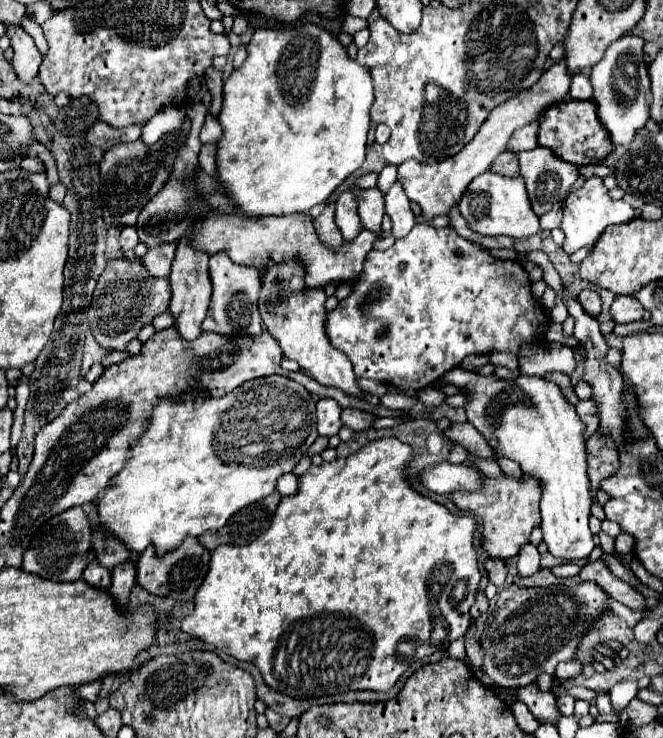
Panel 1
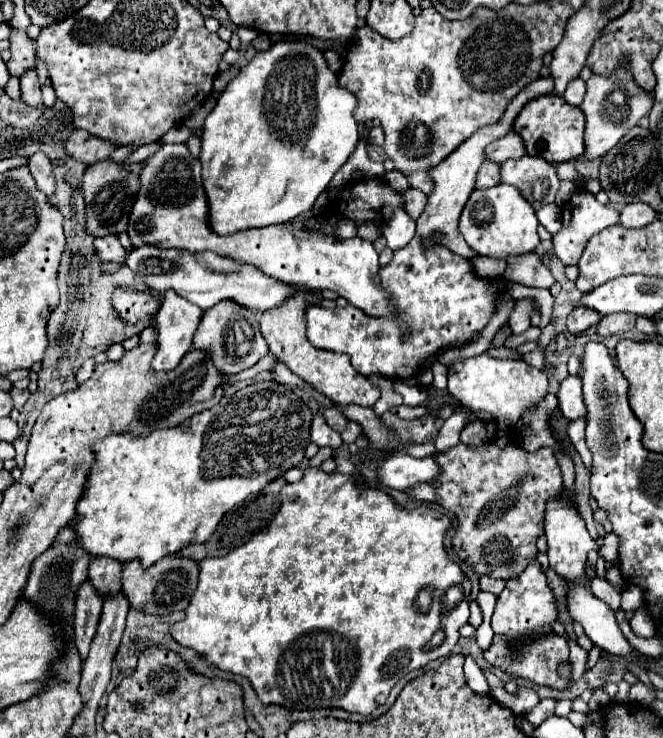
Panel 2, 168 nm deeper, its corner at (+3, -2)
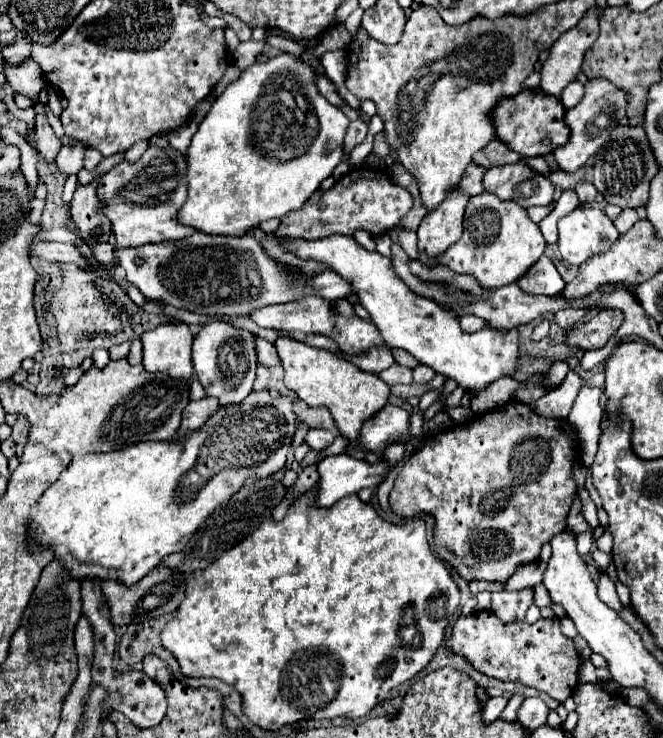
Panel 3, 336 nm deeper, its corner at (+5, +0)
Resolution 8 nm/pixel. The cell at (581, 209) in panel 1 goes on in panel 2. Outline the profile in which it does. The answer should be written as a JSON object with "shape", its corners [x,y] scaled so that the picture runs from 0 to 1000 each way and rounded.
{"shape":[[[884,257],[866,260],[866,266],[860,268],[860,274],[857,274],[854,279],[848,279],[848,309],[845,309],[845,314],[833,322],[839,347],[842,347],[842,350],[848,352],[848,358],[854,358],[854,360],[872,358],[872,352],[875,352],[875,347],[878,347],[878,341],[881,341],[884,331],[887,331],[887,325],[890,325],[896,317],[908,314],[911,309],[929,304],[929,295],[932,295],[932,285],[905,276],[890,260],[884,260]]]}

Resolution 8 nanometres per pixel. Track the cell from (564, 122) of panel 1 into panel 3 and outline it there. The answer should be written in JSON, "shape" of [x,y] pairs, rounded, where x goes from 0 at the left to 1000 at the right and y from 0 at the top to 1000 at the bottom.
{"shape":[[[814,119],[787,122],[775,133],[757,133],[757,138],[751,138],[745,146],[748,184],[757,187],[787,214],[824,211],[860,190],[860,176],[851,165],[851,154],[854,149],[848,146],[845,133],[827,130]]]}

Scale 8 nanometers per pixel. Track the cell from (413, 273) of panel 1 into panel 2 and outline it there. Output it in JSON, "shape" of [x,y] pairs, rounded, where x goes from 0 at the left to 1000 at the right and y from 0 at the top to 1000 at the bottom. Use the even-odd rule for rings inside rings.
{"shape":[[[624,320],[624,325],[615,333],[609,333],[606,339],[594,341],[594,352],[582,363],[573,366],[573,377],[576,377],[576,388],[591,396],[591,407],[600,417],[594,431],[561,431],[531,412],[525,412],[519,417],[504,417],[504,420],[495,420],[486,415],[468,415],[462,420],[462,455],[465,455],[468,466],[477,472],[525,480],[531,488],[531,496],[549,509],[576,507],[576,509],[603,512],[603,515],[630,512],[637,499],[646,491],[646,482],[652,482],[658,474],[667,474],[667,472],[685,466],[688,461],[712,458],[715,453],[721,453],[742,431],[742,425],[748,420],[745,417],[748,398],[757,390],[751,379],[721,377],[709,352],[700,352],[700,350],[682,344],[673,333],[640,336],[637,325],[630,320]],[[612,444],[618,444],[621,453],[615,461],[606,461]]]}

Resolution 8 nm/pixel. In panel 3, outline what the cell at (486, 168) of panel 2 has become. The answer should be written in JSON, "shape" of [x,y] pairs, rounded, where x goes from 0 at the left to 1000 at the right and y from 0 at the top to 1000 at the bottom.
{"shape":[[[715,220],[706,222],[700,238],[697,238],[697,247],[694,247],[694,255],[697,260],[703,260],[706,266],[718,266],[718,263],[727,263],[730,260],[730,252],[727,252],[727,238],[733,236],[733,230]]]}

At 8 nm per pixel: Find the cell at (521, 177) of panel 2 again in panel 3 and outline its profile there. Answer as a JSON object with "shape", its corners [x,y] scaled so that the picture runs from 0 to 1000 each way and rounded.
{"shape":[[[790,217],[733,230],[730,257],[757,271],[778,271],[787,282],[830,276],[836,266],[836,249],[805,233]]]}

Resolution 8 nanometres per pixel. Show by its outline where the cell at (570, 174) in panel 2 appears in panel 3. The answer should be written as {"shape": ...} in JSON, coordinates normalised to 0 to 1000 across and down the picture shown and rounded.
{"shape":[[[796,213],[787,214],[805,233],[821,236],[821,238],[830,238],[830,222],[821,213]]]}

